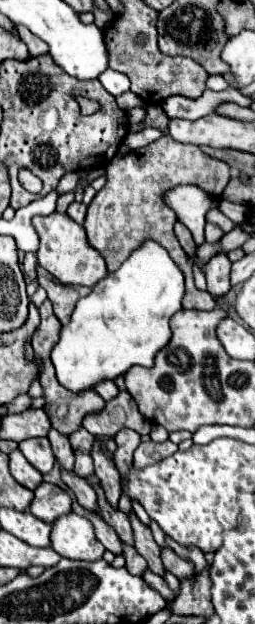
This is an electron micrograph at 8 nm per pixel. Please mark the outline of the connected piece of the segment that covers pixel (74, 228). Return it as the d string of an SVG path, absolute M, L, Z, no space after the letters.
M51 213L47 217L39 215L39 217L33 217L33 227L39 235L39 249L37 249L39 265L47 269L57 281L63 281L63 285L93 287L99 279L107 275L107 263L103 255L89 245L83 225L75 223L71 217L63 213Z

